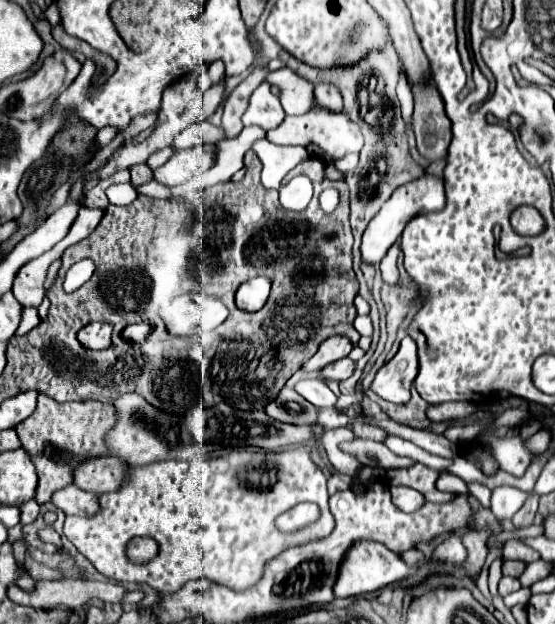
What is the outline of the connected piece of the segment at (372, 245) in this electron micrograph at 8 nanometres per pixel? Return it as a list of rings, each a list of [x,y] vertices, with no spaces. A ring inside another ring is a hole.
[[[423,175],[421,179],[415,179],[407,185],[401,185],[391,197],[389,201],[381,207],[381,211],[375,215],[375,219],[367,225],[365,233],[363,233],[363,243],[361,243],[361,259],[367,265],[377,265],[385,253],[389,251],[389,247],[399,239],[399,235],[403,233],[405,225],[415,217],[415,215],[425,215],[425,213],[433,213],[433,211],[443,211],[445,209],[445,189],[443,189],[443,181],[431,177],[431,175]]]

